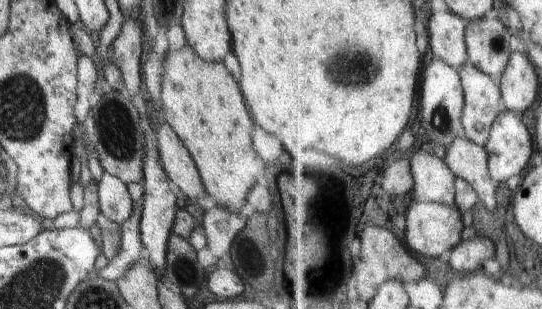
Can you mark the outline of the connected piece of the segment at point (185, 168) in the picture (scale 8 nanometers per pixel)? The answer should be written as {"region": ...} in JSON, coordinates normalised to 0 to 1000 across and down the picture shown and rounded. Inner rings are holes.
{"region":[[[306,398],[288,401],[286,417],[293,430],[293,502],[310,579],[334,608],[347,650],[382,641],[384,625],[360,524],[330,440]]]}

